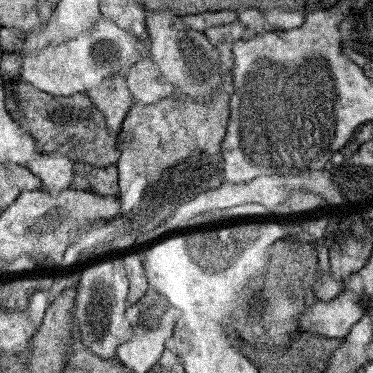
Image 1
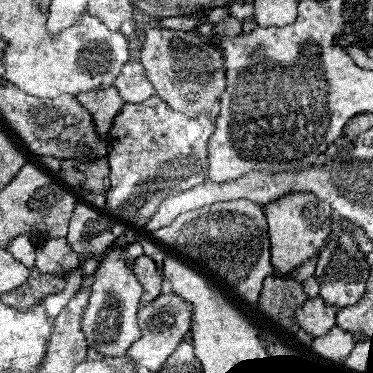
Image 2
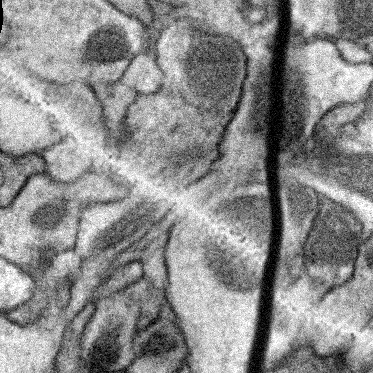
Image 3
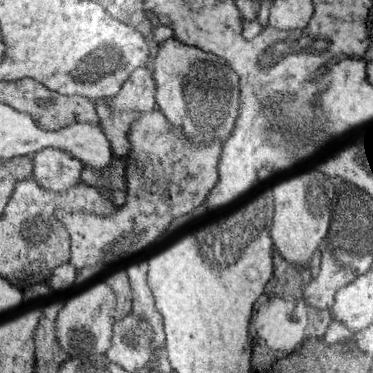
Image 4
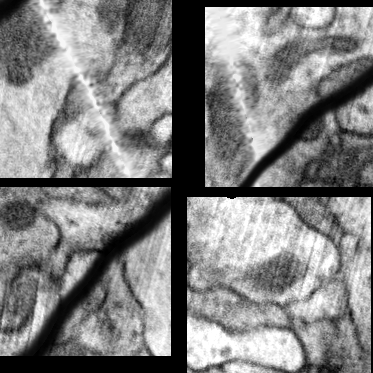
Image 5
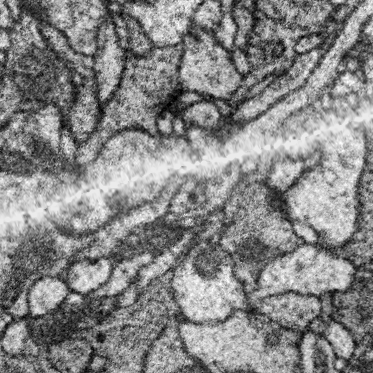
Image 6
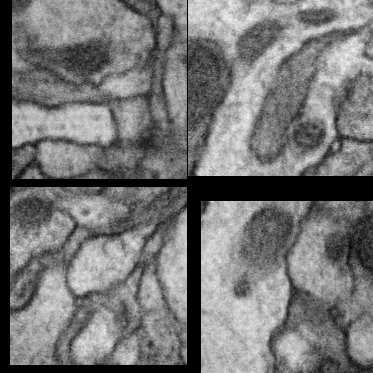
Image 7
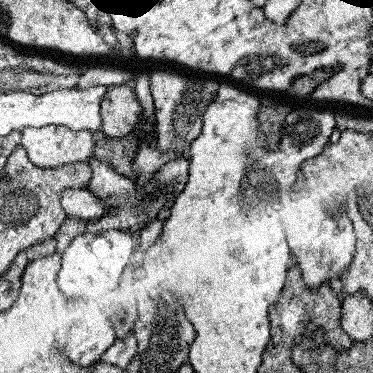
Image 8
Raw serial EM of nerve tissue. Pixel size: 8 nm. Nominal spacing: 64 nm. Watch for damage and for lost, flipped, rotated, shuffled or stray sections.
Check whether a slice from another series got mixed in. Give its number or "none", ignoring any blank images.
6

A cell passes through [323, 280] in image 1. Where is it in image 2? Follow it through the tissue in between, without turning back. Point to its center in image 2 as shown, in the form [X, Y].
[315, 317]

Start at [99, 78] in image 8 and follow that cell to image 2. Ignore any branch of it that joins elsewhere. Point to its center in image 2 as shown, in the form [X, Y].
[131, 84]

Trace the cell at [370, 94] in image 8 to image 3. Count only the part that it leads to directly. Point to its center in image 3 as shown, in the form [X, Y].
[350, 50]

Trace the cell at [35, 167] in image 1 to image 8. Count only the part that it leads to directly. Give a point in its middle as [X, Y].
[50, 146]

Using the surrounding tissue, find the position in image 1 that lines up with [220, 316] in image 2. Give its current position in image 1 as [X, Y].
[201, 324]

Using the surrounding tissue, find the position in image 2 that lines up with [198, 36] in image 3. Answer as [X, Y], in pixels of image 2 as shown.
[180, 48]

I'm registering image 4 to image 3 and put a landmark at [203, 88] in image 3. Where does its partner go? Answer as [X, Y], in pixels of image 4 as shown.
[199, 107]

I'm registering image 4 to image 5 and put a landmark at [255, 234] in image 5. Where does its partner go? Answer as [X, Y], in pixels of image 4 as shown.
[67, 32]

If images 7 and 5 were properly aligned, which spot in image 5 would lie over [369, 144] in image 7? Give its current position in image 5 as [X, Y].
[370, 139]

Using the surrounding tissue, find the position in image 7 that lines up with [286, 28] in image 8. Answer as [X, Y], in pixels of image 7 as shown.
[297, 0]

